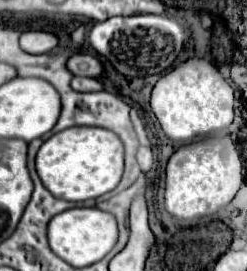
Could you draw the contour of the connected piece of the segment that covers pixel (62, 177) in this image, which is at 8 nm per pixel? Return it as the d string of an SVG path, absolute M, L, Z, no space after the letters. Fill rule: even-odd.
M69 127L51 135L37 153L37 173L43 185L65 201L85 201L113 191L123 175L123 143L101 127Z

